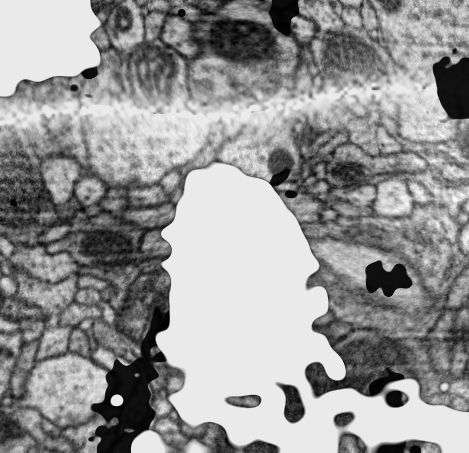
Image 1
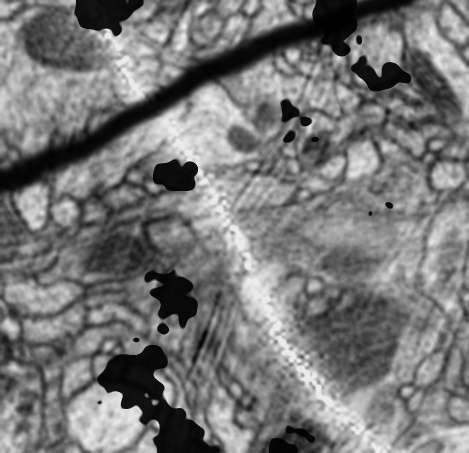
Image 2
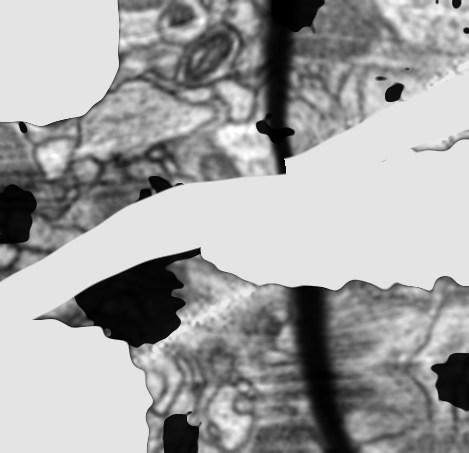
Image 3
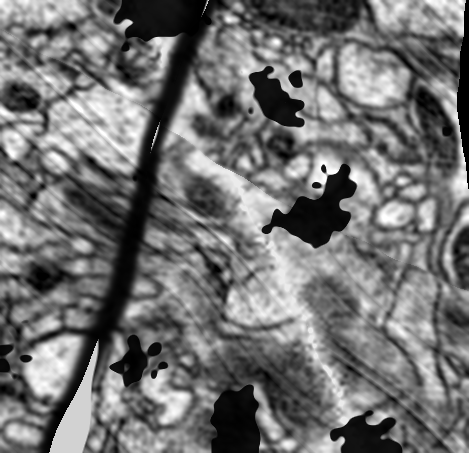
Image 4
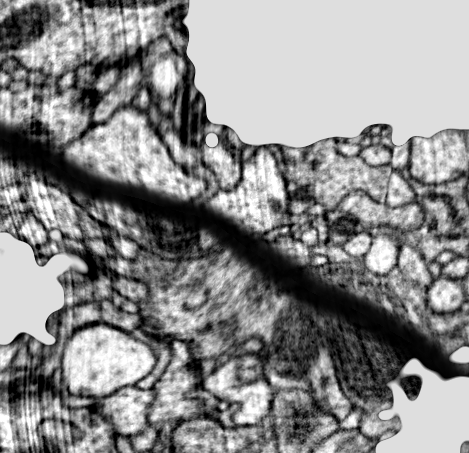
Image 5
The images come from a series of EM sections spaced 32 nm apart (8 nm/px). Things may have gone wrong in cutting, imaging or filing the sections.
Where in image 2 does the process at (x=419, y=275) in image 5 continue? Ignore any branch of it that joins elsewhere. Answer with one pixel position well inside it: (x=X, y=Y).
(x=391, y=150)

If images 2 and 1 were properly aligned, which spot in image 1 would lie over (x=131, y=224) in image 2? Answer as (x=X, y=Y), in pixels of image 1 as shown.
(x=138, y=226)

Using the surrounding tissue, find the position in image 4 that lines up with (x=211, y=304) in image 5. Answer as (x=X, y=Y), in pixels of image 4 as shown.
(x=161, y=302)

